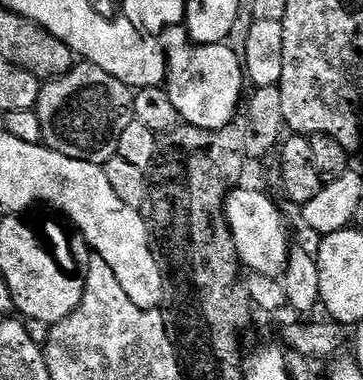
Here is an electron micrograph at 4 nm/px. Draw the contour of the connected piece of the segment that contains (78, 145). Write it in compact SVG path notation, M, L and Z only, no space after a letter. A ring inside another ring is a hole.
M84 60L76 63L65 75L42 83L36 109L40 127L43 129L42 145L61 156L103 166L110 159L116 157L119 136L123 134L127 125L135 120L133 96L132 87L116 80L109 73L103 72L98 65Z

